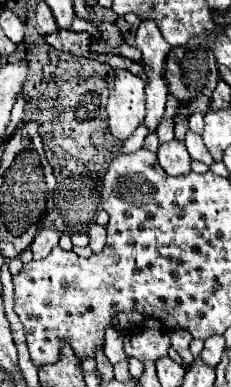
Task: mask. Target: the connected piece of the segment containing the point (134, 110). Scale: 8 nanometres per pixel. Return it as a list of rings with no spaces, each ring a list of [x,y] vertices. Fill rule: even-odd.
[[[113,69],[113,87],[109,87],[107,123],[113,137],[125,141],[145,119],[145,83],[127,69]]]

